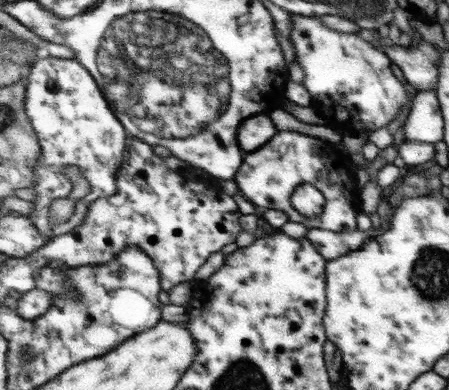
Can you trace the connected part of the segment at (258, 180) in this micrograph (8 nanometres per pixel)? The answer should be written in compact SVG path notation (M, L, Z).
M279 132L261 147L259 152L244 154L245 162L234 180L240 192L253 205L287 212L287 220L295 222L295 210L289 206L291 192L301 184L311 184L325 198L323 212L311 218L305 228L323 228L331 232L355 230L355 212L359 212L360 192L358 190L359 169L353 172L349 156L337 148L337 143L328 143L315 137L303 136L297 132Z

